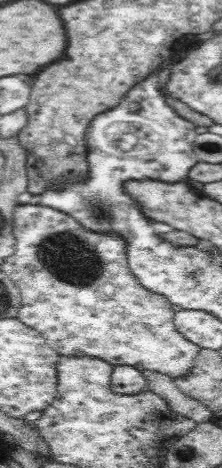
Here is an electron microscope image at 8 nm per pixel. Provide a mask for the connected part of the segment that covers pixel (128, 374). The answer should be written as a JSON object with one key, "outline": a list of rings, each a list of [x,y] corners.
{"outline":[[[113,366],[108,390],[116,397],[138,397],[149,392],[146,377],[132,366]]]}

